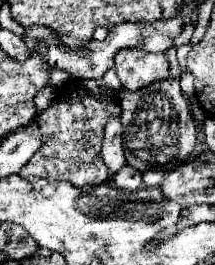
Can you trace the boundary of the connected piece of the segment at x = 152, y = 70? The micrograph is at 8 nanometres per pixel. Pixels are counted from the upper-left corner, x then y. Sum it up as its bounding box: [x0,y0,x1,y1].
[114,48,168,92]

